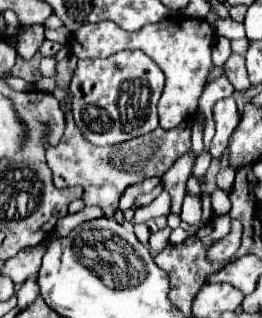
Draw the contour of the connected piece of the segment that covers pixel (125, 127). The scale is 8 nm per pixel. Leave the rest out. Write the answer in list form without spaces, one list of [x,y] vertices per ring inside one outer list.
[[[122,50],[104,60],[78,60],[70,84],[74,122],[96,146],[112,146],[144,136],[158,126],[156,102],[162,88],[162,70],[142,50]]]

